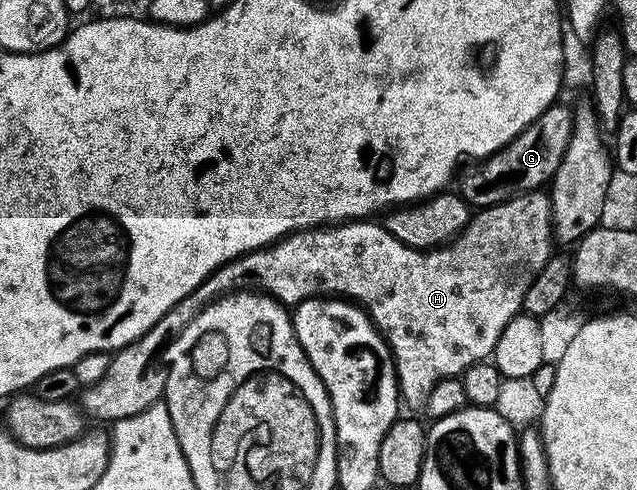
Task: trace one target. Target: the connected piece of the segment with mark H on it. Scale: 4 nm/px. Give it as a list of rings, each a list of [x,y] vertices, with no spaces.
[[[538,189],[529,191],[525,195],[516,195],[514,199],[503,201],[499,205],[491,205],[490,207],[482,207],[470,218],[469,223],[455,238],[444,243],[441,247],[432,247],[430,251],[420,251],[411,245],[403,245],[403,241],[399,241],[385,228],[380,222],[370,221],[369,219],[354,219],[344,223],[335,223],[323,227],[308,227],[305,231],[292,231],[289,235],[285,235],[282,239],[275,243],[269,244],[267,247],[260,247],[254,251],[249,251],[245,255],[241,255],[237,259],[231,260],[230,263],[225,263],[218,271],[213,272],[200,283],[198,287],[191,293],[187,293],[187,297],[183,297],[183,301],[179,301],[167,313],[163,313],[163,317],[159,317],[159,321],[155,321],[155,325],[151,325],[151,329],[147,329],[147,333],[143,333],[143,337],[139,337],[135,342],[128,343],[127,346],[121,348],[112,356],[110,367],[99,381],[94,384],[86,386],[81,392],[81,399],[79,398],[79,406],[86,416],[92,420],[102,419],[106,425],[112,425],[117,420],[125,417],[132,417],[137,413],[141,413],[151,405],[155,405],[163,399],[165,394],[165,382],[167,381],[167,373],[169,372],[166,355],[167,348],[170,347],[179,337],[179,333],[183,333],[183,329],[190,323],[197,314],[205,308],[209,303],[214,303],[215,300],[221,298],[222,295],[231,295],[234,291],[256,291],[263,295],[269,295],[272,299],[276,299],[278,303],[284,305],[286,308],[292,309],[298,303],[307,301],[308,299],[315,299],[318,297],[344,297],[357,304],[358,307],[364,307],[369,318],[373,320],[373,324],[377,326],[378,331],[385,339],[386,345],[389,346],[389,351],[393,354],[393,368],[397,370],[397,385],[399,388],[399,399],[402,404],[405,403],[409,407],[417,407],[417,409],[424,408],[425,402],[428,400],[428,395],[431,393],[433,387],[441,379],[451,378],[453,376],[460,377],[465,374],[465,370],[472,365],[472,363],[486,362],[492,356],[495,345],[499,341],[499,337],[503,333],[503,329],[507,325],[507,321],[511,321],[518,315],[524,305],[524,294],[527,289],[531,287],[531,283],[535,281],[536,275],[540,270],[547,265],[550,259],[551,252],[555,246],[553,214],[551,213],[551,205],[549,204],[548,194],[544,190]]]

